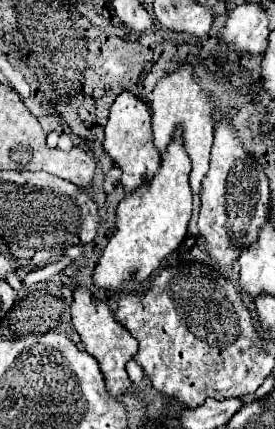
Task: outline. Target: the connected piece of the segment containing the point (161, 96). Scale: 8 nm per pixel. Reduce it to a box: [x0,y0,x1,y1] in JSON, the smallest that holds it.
[150,66,214,208]

